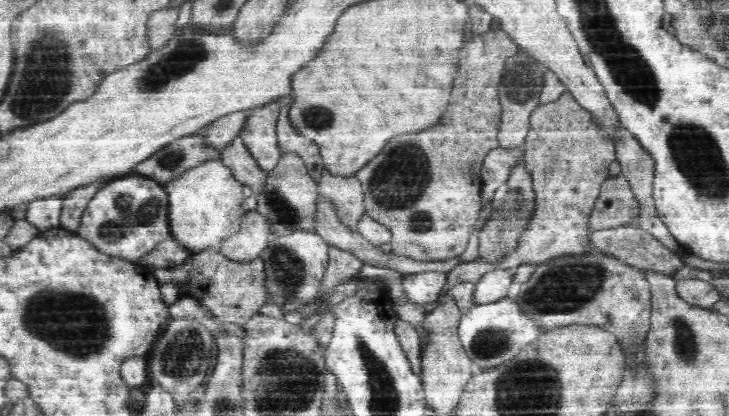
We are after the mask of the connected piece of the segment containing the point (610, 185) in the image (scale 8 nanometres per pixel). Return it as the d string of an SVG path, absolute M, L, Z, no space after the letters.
M623 174L610 176L602 185L590 225L594 230L608 230L635 224L642 216L640 208L642 201L634 193L630 181Z

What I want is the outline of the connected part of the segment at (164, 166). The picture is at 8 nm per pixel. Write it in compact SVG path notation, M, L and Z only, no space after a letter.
M198 130L171 140L133 167L136 172L140 172L140 175L165 184L182 177L195 166L210 160L220 161L225 148L212 145L206 131Z

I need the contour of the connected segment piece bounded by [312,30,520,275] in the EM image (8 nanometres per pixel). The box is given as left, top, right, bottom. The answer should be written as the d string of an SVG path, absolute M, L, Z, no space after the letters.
M502 30L482 35L475 35L464 50L460 50L460 70L452 90L452 104L448 112L440 118L436 128L426 130L424 134L408 134L394 138L378 156L375 156L360 167L357 172L358 180L363 190L363 203L365 212L378 224L388 229L390 233L390 253L380 252L374 246L357 234L357 231L340 221L338 207L334 199L317 191L313 204L313 230L322 236L326 243L344 247L358 255L362 262L382 268L390 268L403 274L422 274L426 272L439 272L448 274L461 263L460 255L464 254L470 246L470 238L476 232L478 214L482 208L482 188L484 184L484 160L495 148L499 147L496 134L500 126L500 107L498 88L501 72L505 61L520 48Z

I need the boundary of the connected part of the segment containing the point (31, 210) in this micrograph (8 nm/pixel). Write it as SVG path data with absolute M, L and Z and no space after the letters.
M52 193L34 199L21 215L43 233L48 234L49 231L56 230L60 225L64 197L65 195L62 193Z

